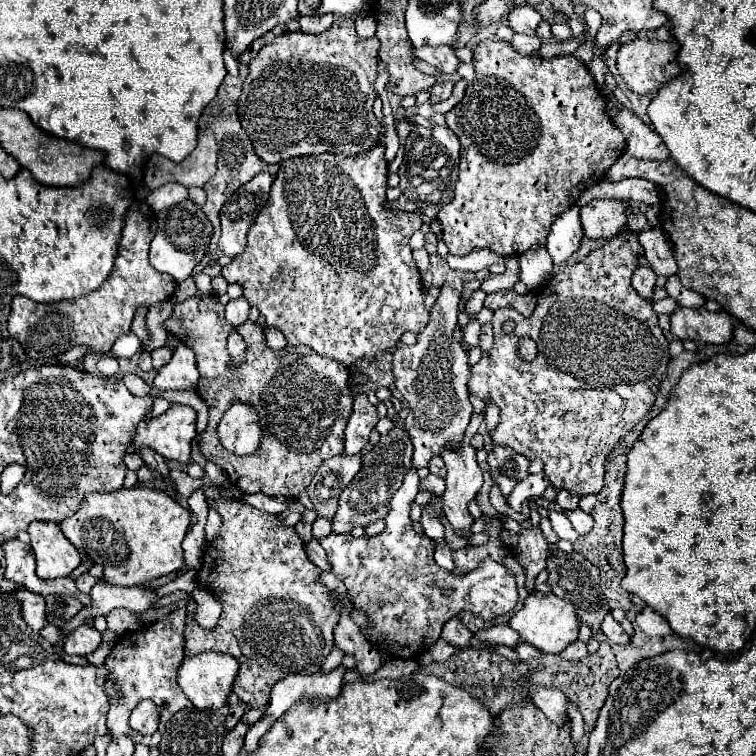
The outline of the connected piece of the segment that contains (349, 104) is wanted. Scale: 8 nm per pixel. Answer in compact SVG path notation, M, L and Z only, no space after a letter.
M342 18L336 20L326 32L322 34L304 34L304 32L286 32L282 36L278 36L272 44L266 44L258 56L250 62L250 74L244 82L242 88L242 96L238 100L238 114L240 114L240 122L242 128L248 132L248 136L254 142L256 154L268 162L268 164L278 164L286 158L294 158L294 156L306 156L306 154L322 154L322 152L336 152L336 154L346 154L346 156L354 156L354 154L362 154L366 150L372 150L378 140L380 140L380 122L376 120L374 112L372 112L372 102L378 98L378 92L374 88L374 82L378 78L378 48L380 42L374 38L360 38L356 34L354 28L354 18Z

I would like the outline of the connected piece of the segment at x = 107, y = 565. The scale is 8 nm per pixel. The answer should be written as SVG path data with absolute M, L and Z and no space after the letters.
M134 486L106 494L86 494L80 510L64 520L60 530L80 552L104 568L104 578L110 584L136 586L184 566L182 540L188 524L190 512L168 492Z

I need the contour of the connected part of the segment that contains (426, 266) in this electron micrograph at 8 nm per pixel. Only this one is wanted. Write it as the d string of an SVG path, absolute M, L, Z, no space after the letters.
M420 248L420 250L414 250L412 254L414 254L416 266L420 268L420 272L426 272L426 270L430 270L430 254L428 254L424 248Z

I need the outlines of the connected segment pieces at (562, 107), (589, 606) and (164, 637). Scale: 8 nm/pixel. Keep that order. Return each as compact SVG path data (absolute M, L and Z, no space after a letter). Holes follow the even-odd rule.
M482 40L474 48L474 68L476 78L468 84L466 96L446 114L446 124L458 136L462 150L456 196L438 212L442 240L456 256L482 248L500 256L520 256L532 246L546 244L554 218L574 206L588 186L602 180L626 142L606 114L606 96L598 90L594 76L574 56L546 60L520 54L510 42Z
M556 548L554 554L550 554L548 560L546 560L546 570L550 574L548 580L546 580L550 590L560 598L570 600L576 606L576 614L578 614L580 622L586 624L588 628L596 630L602 624L602 618L612 610L606 596L604 596L604 592L600 590L600 570L598 570L598 566L590 564L578 552L566 554L566 552L560 552Z
M178 608L172 614L164 616L162 620L140 626L138 630L124 632L116 644L112 646L110 656L106 658L106 692L110 696L110 710L108 710L108 730L114 738L126 734L134 738L138 744L158 746L162 738L162 728L178 710L194 710L194 704L186 698L182 688L176 682L176 670L184 658L184 626L186 626L186 608ZM140 700L154 700L160 708L160 728L152 736L132 734L128 726L128 718Z

